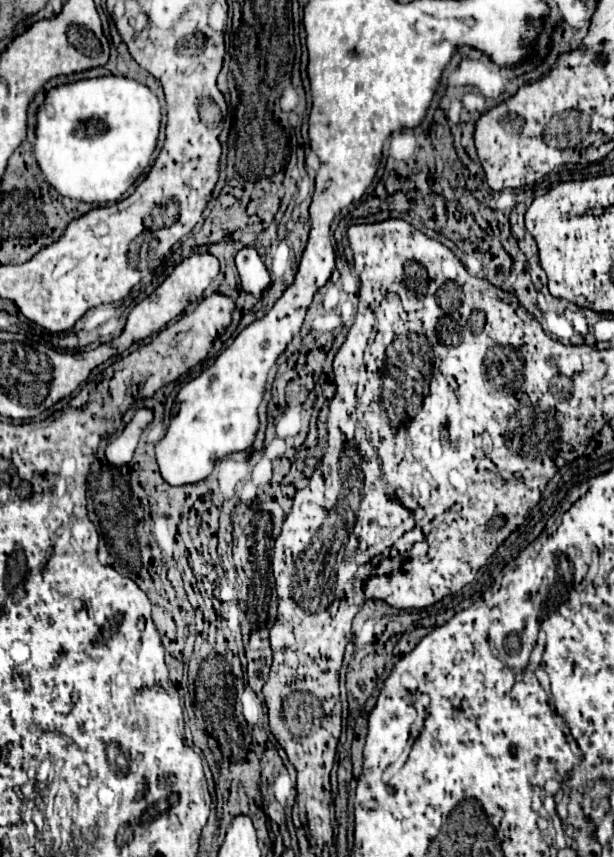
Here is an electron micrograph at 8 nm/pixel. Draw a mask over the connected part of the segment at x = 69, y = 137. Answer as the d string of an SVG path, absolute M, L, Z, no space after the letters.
M124 76L80 80L52 88L36 124L36 160L58 194L88 202L118 202L148 168L160 132L160 104L154 92Z

